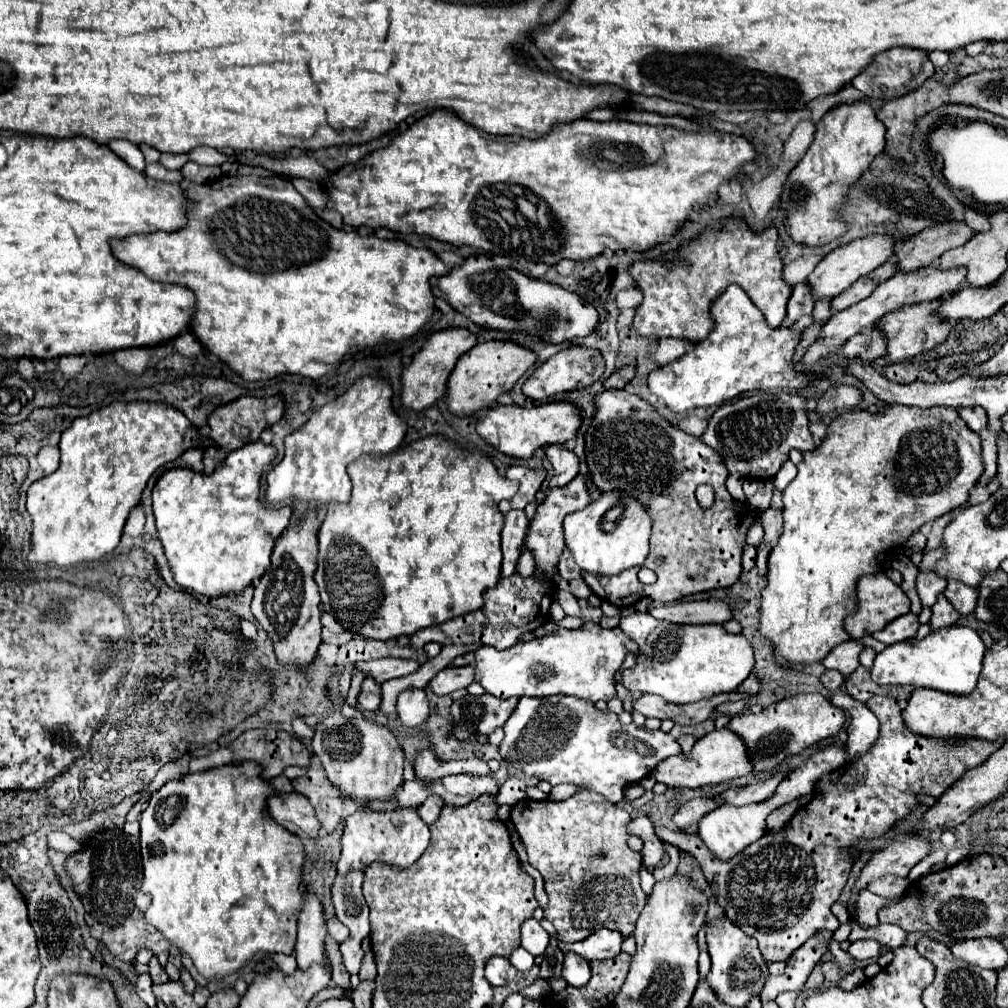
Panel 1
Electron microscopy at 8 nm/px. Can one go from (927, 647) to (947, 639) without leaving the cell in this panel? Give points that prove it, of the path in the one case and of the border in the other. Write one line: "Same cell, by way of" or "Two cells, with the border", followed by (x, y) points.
Same cell, by way of (944, 647)

